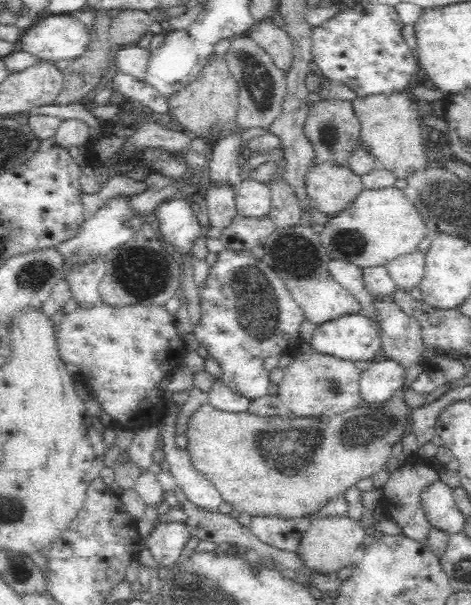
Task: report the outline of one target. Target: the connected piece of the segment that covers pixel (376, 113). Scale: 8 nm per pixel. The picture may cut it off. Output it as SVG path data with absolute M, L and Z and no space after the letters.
M410 88L358 95L353 107L361 124L361 143L368 145L379 166L390 169L398 178L408 178L422 169L428 159L422 142L422 104L413 96Z

